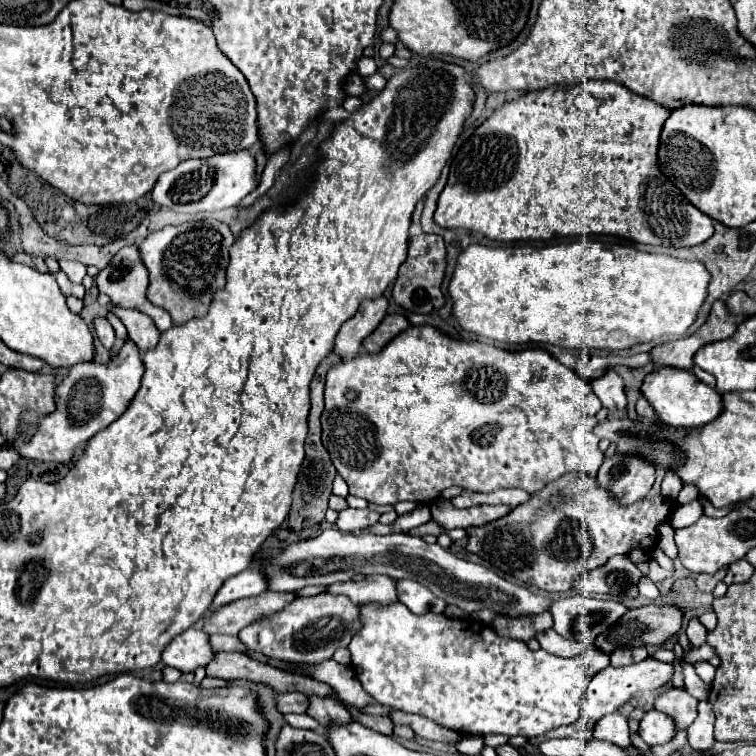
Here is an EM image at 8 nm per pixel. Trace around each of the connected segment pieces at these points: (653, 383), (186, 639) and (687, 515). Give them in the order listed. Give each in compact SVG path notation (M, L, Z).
M659 367L659 369L651 371L643 379L641 393L651 403L657 417L671 427L703 427L705 423L713 421L721 413L719 391L707 387L691 371L685 371L685 369Z
M191 627L177 635L163 651L163 663L179 669L181 673L193 673L197 667L207 667L213 657L215 649L199 627Z
M699 499L687 503L687 505L681 505L675 513L673 513L673 527L679 529L679 527L687 527L687 525L693 525L699 517L703 517L703 503Z

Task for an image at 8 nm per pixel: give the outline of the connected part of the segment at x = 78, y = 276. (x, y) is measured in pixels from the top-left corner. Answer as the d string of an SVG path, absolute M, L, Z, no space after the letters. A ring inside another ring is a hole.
M61 261L61 271L73 281L73 283L81 283L83 277L87 275L87 267L83 263L75 263L75 261Z

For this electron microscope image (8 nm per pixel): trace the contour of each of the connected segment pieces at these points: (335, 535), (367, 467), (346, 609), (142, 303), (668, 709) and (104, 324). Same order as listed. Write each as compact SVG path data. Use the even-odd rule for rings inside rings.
M325 529L315 539L291 543L283 549L283 559L279 567L271 571L273 591L295 591L307 585L331 585L337 581L349 581L355 573L363 575L389 575L393 579L411 579L425 585L433 595L445 603L461 607L467 615L479 609L491 609L507 617L525 617L541 615L551 611L553 599L535 595L527 587L511 583L497 572L481 564L471 563L455 557L439 543L427 545L421 537L407 533L397 535L371 535L371 533L343 533L339 529ZM347 559L353 559L353 565L347 567ZM387 559L387 561L379 561Z
M417 325L417 327L409 327L407 331L399 333L395 339L391 339L391 343L387 343L387 347L383 347L383 351L373 353L373 355L365 353L365 355L359 355L351 361L343 361L329 369L327 383L325 383L325 411L321 415L323 445L327 447L337 473L349 485L349 493L355 497L363 497L369 503L377 503L377 505L395 505L399 501L429 503L429 501L437 499L437 495L447 487L461 487L461 489L475 491L475 493L489 493L489 491L493 493L497 489L519 487L533 495L533 493L541 491L547 483L563 477L565 473L585 471L593 477L597 476L604 460L604 454L598 446L599 439L593 433L587 433L587 439L581 439L581 431L577 433L577 423L585 417L585 399L587 399L589 391L591 391L589 381L579 377L573 369L561 365L545 349L505 351L495 345L485 345L479 341L453 339L435 325Z
M321 593L315 597L293 599L283 611L247 625L238 637L251 651L263 653L271 659L289 663L321 663L331 659L337 647L347 647L355 631L359 631L359 605L351 603L347 597Z
M137 243L123 247L115 255L115 259L111 259L111 263L95 277L95 283L99 287L99 293L109 295L113 303L119 303L119 307L141 309L145 315L149 315L155 321L155 325L157 325L159 331L167 331L171 327L171 315L163 307L153 307L147 301L147 297L145 297L147 285L149 285L149 271L147 271L147 267L141 261L141 253L139 253L139 245Z
M669 689L654 703L654 708L670 715L676 725L676 733L687 729L697 719L697 699L691 697L687 691Z
M95 317L95 321L93 321L93 329L95 329L99 341L101 341L107 349L111 349L113 341L115 341L115 331L113 331L113 327L109 325L109 321L107 321L105 317Z

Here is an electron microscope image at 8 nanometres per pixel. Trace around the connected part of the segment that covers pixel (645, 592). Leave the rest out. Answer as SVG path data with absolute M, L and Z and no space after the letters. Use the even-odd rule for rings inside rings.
M643 576L640 579L637 587L639 589L640 595L651 600L656 599L660 595L657 586L646 576Z

